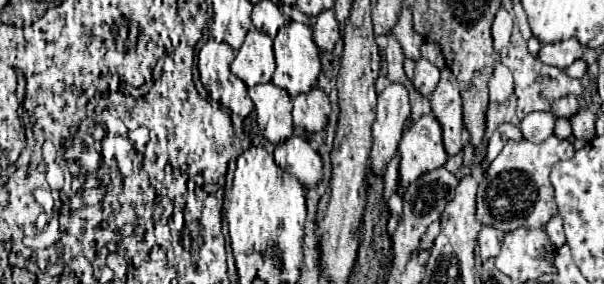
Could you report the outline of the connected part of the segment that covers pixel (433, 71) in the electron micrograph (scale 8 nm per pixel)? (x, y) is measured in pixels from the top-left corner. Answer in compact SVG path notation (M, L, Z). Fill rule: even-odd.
M421 58L417 60L415 66L415 76L413 76L413 86L423 94L423 96L431 96L431 92L437 88L439 82L439 68L433 66L429 60Z

